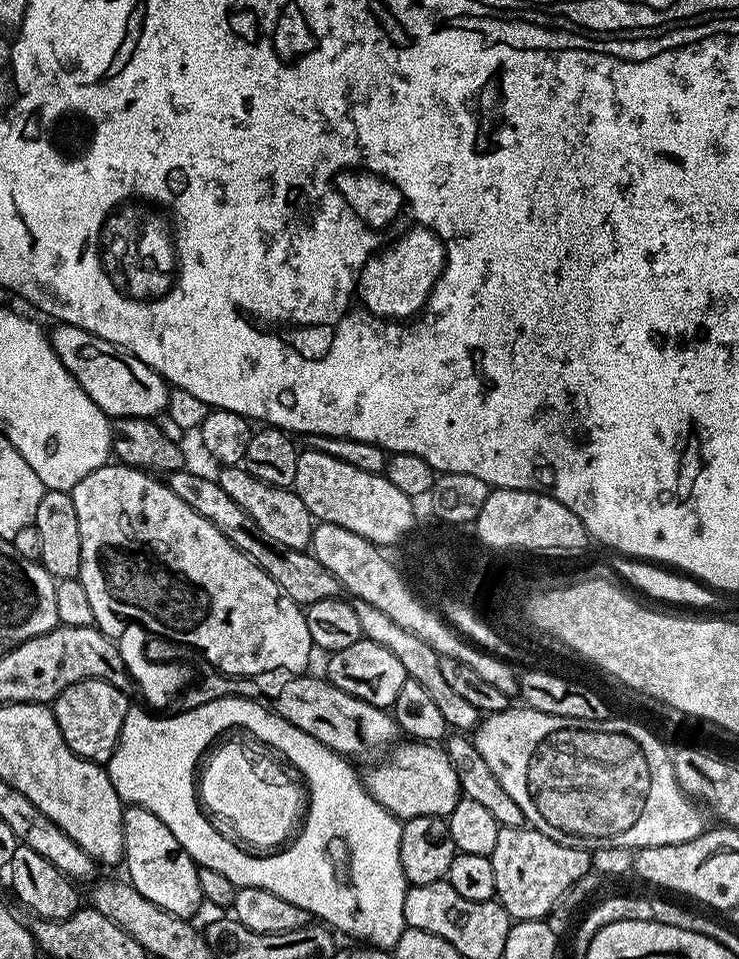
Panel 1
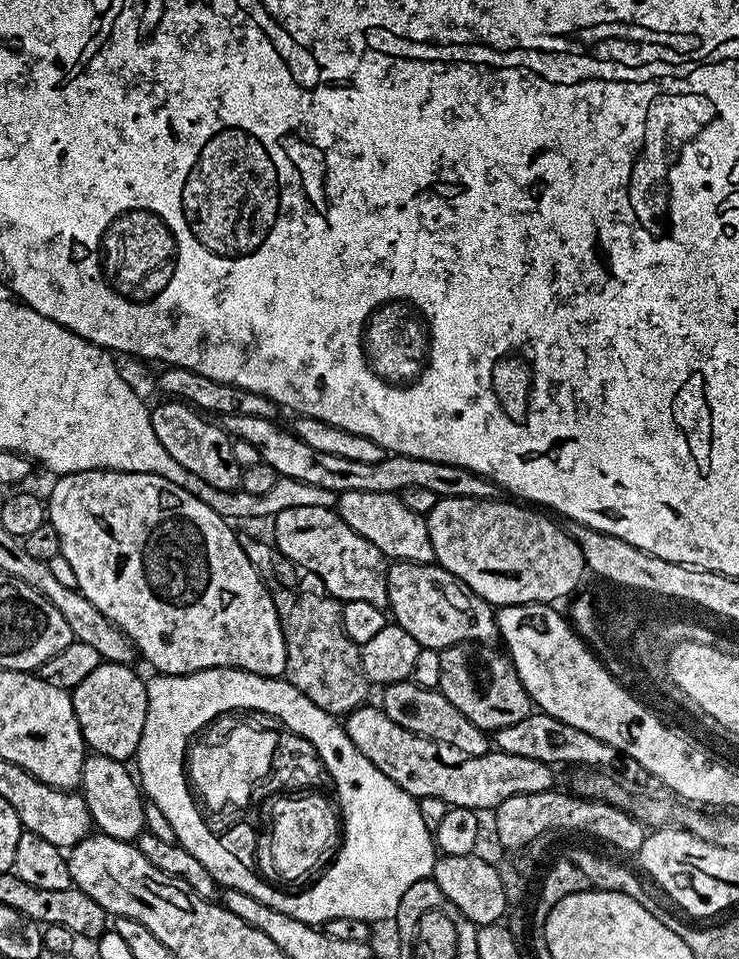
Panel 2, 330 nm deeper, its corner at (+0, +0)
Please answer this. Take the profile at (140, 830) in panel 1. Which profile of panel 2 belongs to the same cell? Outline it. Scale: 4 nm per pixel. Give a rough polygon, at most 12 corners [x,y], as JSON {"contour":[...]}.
{"contour":[[85,755],[79,787],[103,835],[132,842],[146,800],[123,760]]}

